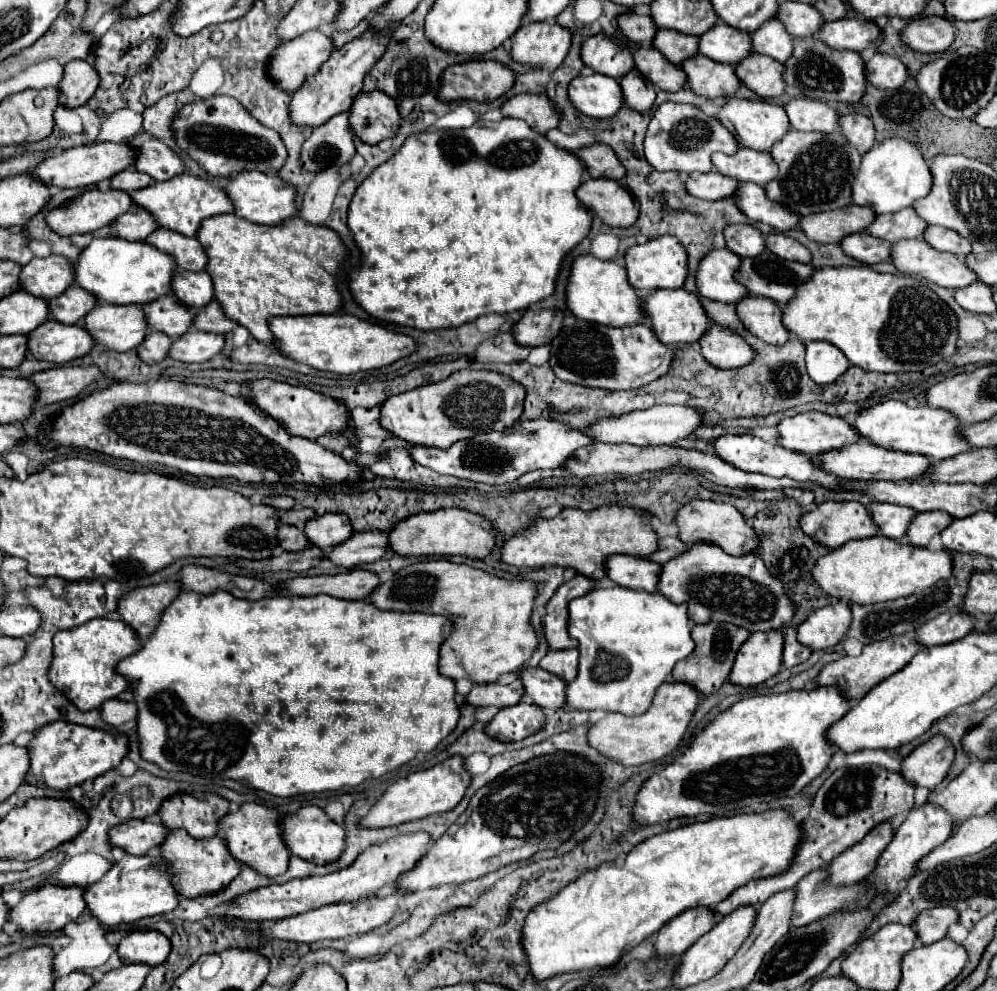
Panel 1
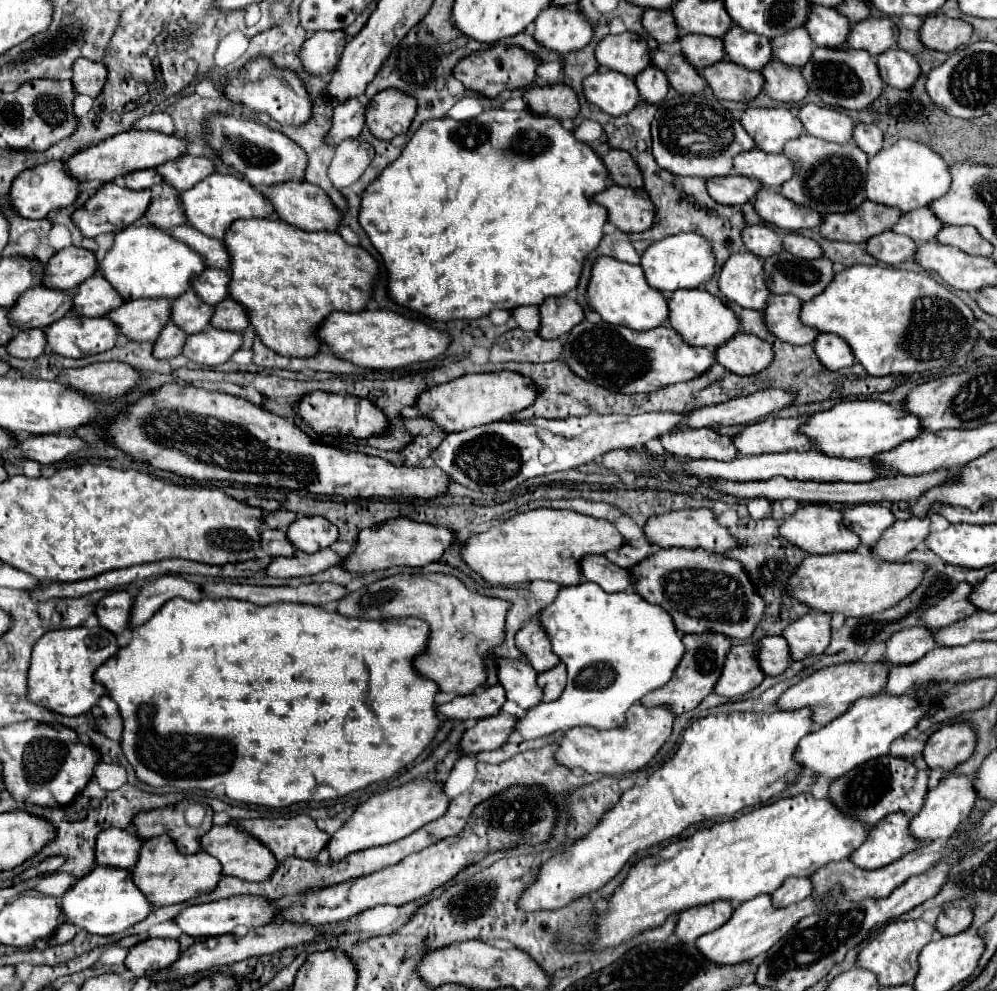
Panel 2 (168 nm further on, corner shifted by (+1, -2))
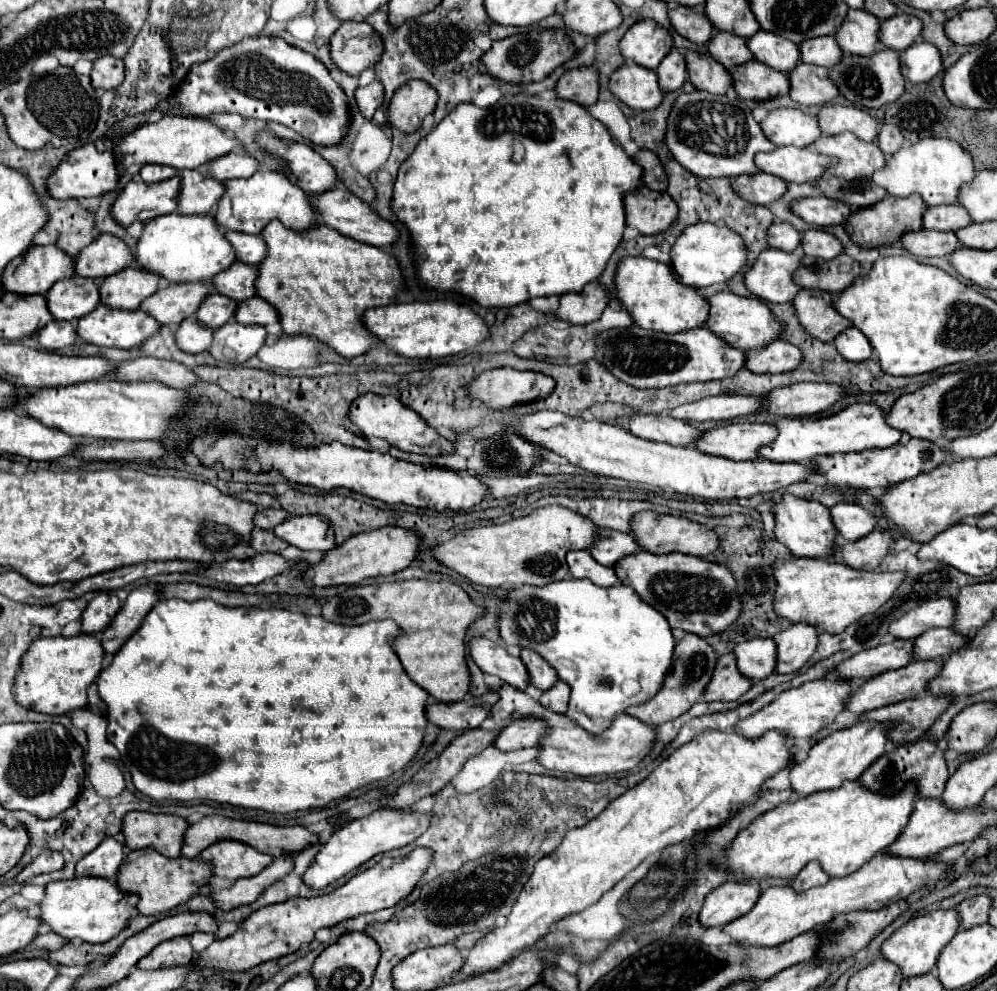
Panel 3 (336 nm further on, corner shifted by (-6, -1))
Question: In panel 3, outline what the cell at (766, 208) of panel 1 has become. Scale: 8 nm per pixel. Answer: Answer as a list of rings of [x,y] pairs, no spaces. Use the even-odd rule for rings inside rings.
[[[823,196],[799,198],[789,208],[795,216],[801,216],[807,224],[817,226],[817,228],[843,224],[843,220],[851,214],[851,208],[847,208],[847,204],[839,204],[839,202],[827,200]]]

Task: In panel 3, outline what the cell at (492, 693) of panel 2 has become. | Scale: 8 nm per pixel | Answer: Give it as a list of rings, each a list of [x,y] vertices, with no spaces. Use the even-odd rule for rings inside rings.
[[[487,692],[479,698],[459,702],[433,702],[427,706],[427,716],[431,724],[463,732],[481,726],[481,722],[489,716],[491,706],[497,700],[499,700],[497,692]]]

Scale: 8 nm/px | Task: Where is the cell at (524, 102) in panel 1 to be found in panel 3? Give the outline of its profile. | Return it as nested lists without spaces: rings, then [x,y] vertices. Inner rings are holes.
[[[575,68],[561,76],[561,80],[555,86],[557,98],[573,100],[581,106],[593,106],[597,102],[599,94],[599,82],[595,76],[595,68]]]

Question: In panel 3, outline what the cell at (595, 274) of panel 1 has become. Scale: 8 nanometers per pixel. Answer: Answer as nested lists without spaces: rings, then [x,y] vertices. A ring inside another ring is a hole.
[[[625,256],[615,274],[615,288],[617,300],[621,302],[623,310],[629,312],[633,324],[639,328],[647,328],[653,332],[667,332],[675,334],[687,328],[699,328],[707,320],[707,300],[695,288],[683,286],[667,264],[657,260],[647,260],[643,256]]]

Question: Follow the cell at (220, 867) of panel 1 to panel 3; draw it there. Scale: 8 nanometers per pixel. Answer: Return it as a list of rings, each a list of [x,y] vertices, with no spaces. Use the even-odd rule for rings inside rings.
[[[143,848],[127,852],[117,874],[117,884],[125,892],[137,892],[141,896],[137,910],[139,914],[149,916],[149,914],[169,912],[171,908],[187,902],[191,896],[205,892],[209,888],[211,876],[213,876],[213,866],[201,858],[189,860],[181,856],[177,860],[171,860],[153,848]]]

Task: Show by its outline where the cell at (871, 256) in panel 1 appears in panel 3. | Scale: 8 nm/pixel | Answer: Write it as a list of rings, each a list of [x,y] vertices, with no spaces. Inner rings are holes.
[[[917,230],[917,232],[905,232],[901,236],[901,246],[923,258],[931,256],[949,256],[957,250],[959,240],[953,232],[937,232],[937,230]]]

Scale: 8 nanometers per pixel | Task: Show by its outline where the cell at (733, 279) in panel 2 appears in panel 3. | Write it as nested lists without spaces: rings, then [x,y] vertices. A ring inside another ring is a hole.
[[[763,250],[753,266],[745,272],[747,290],[769,304],[791,302],[801,290],[793,284],[791,272],[799,266],[801,252],[783,252],[783,250]]]

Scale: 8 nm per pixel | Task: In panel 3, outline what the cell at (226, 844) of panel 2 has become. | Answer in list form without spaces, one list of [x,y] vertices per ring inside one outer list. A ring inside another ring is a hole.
[[[219,840],[205,848],[201,852],[201,858],[215,864],[215,876],[231,880],[255,876],[273,862],[273,856],[263,854],[237,840]]]

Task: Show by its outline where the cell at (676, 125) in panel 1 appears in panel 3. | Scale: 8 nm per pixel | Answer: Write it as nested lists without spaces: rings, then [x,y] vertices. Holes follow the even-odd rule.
[[[701,90],[675,98],[667,118],[665,144],[673,158],[699,178],[735,178],[757,172],[753,164],[755,154],[775,150],[775,146],[765,138],[761,126],[753,120],[751,108],[743,100],[735,98],[733,94],[715,96]]]

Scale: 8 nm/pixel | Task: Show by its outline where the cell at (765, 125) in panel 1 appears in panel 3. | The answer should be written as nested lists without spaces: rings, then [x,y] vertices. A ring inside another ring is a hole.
[[[777,108],[769,112],[761,128],[775,146],[803,148],[821,136],[817,120],[797,108]]]

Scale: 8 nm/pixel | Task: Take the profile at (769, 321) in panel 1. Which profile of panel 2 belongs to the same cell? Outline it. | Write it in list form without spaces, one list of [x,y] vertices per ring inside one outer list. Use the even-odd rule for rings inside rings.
[[[772,295],[768,307],[764,309],[766,325],[778,339],[788,341],[792,345],[808,345],[818,337],[816,329],[808,329],[800,321],[802,301],[794,295]]]

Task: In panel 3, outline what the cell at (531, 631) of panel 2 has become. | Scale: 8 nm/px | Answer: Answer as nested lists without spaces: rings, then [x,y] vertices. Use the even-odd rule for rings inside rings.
[[[523,648],[521,650],[521,660],[523,660],[523,664],[529,670],[533,686],[537,686],[541,690],[547,690],[547,688],[551,688],[551,684],[555,684],[559,680],[555,668],[541,654]]]

